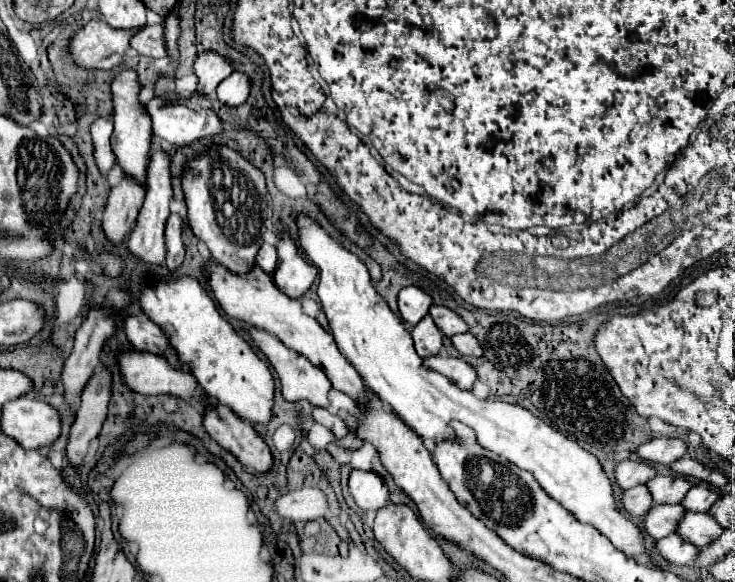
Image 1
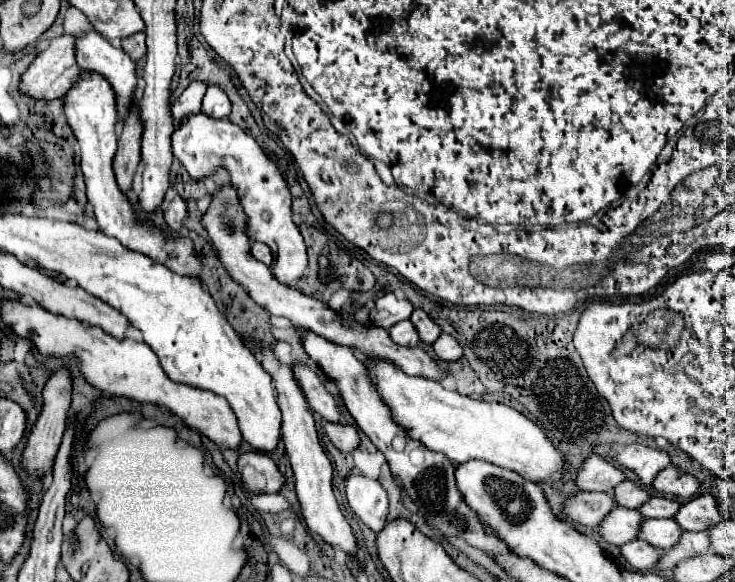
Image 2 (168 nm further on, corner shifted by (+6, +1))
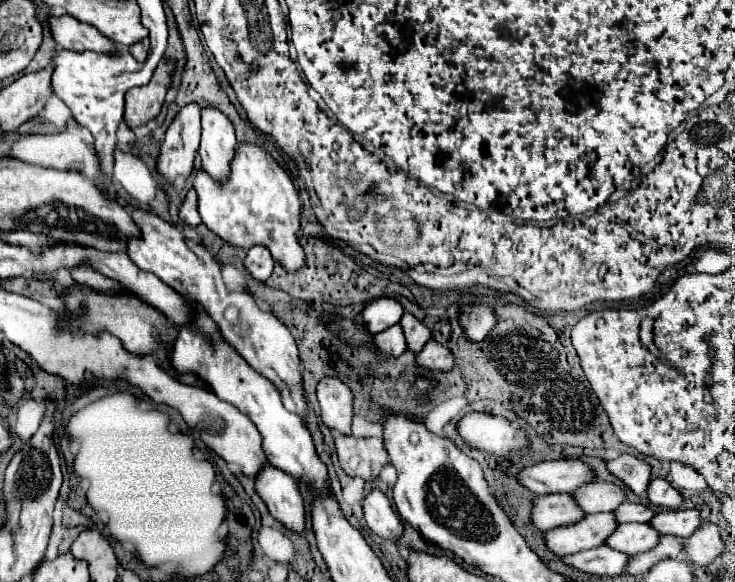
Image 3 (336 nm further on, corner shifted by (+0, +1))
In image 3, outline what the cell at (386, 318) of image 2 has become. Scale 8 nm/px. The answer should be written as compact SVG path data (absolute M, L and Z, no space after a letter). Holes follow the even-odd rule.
M380 297L380 299L372 301L372 303L368 303L364 307L364 311L360 313L360 317L362 317L364 329L368 333L376 335L376 333L396 325L400 321L402 313L404 313L404 309L402 309L402 305L398 301L394 301L390 297Z

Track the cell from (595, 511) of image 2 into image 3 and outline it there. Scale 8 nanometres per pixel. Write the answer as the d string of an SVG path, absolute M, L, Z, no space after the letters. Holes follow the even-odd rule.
M544 495L532 501L532 525L538 531L548 531L552 527L570 525L580 521L584 513L576 507L570 495Z

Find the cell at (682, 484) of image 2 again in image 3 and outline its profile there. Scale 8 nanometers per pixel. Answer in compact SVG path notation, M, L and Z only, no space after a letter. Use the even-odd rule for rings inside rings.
M656 477L648 485L648 501L654 507L666 507L666 509L678 509L682 505L682 495L662 477Z

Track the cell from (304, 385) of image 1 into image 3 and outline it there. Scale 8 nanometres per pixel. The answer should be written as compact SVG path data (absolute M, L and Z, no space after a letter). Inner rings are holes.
M324 377L318 383L318 403L322 423L342 435L350 435L352 423L352 391L340 379Z

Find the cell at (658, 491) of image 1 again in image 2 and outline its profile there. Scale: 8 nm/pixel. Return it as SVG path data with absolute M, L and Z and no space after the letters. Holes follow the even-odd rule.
M622 481L614 489L614 497L616 497L618 505L630 507L630 509L638 509L638 505L644 505L644 501L652 499L652 493L646 487L642 487L642 485L636 485L632 481Z

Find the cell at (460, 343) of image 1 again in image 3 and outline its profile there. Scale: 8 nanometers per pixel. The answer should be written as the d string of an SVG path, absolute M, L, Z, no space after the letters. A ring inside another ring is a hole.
M428 341L416 355L416 365L422 369L450 371L454 367L454 355L436 341Z

